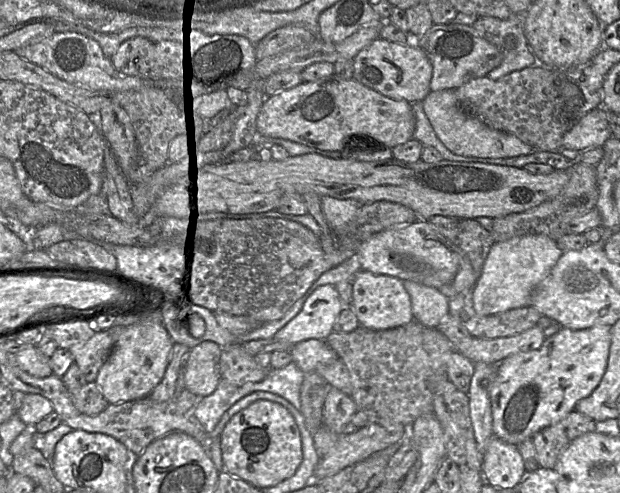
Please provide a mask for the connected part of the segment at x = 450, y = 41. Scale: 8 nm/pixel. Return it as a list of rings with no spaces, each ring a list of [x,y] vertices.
[[[433,24],[418,40],[418,46],[432,63],[431,91],[456,89],[471,78],[486,76],[502,62],[499,49],[478,35],[472,26],[462,24]]]

